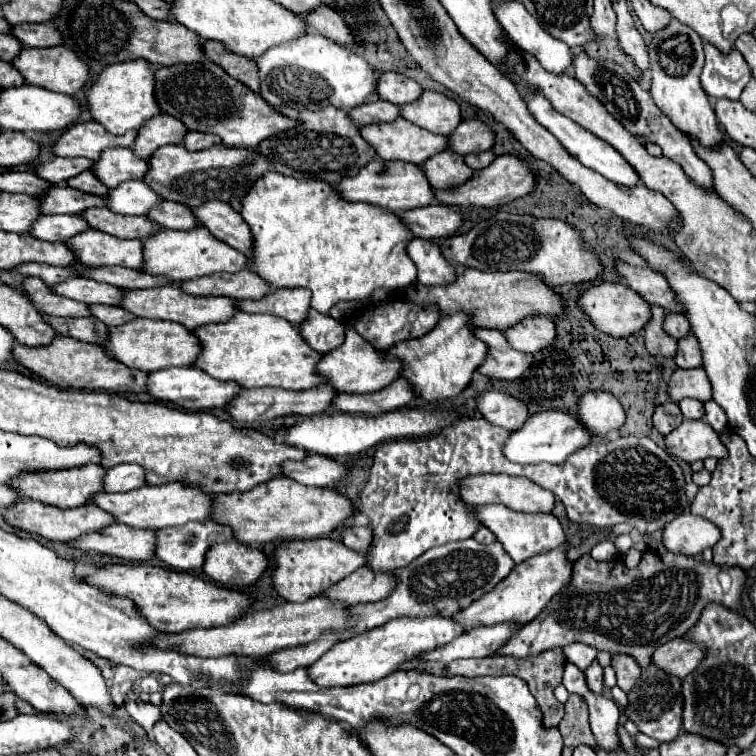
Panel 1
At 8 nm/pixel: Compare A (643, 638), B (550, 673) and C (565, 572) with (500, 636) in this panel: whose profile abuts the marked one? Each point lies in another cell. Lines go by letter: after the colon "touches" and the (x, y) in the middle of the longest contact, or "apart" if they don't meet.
A: touches (510, 639)
B: touches (472, 658)
C: touches (496, 623)

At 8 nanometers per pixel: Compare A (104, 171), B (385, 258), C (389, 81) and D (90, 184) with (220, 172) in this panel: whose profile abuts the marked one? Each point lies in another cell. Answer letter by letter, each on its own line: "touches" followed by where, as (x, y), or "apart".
A: touches (148, 170)
B: touches (251, 184)
C: apart
D: apart

